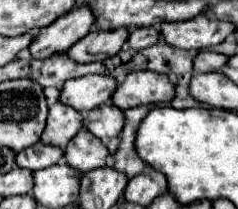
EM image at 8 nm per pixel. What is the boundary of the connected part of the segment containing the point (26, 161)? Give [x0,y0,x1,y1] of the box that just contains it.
[16,143,64,171]

